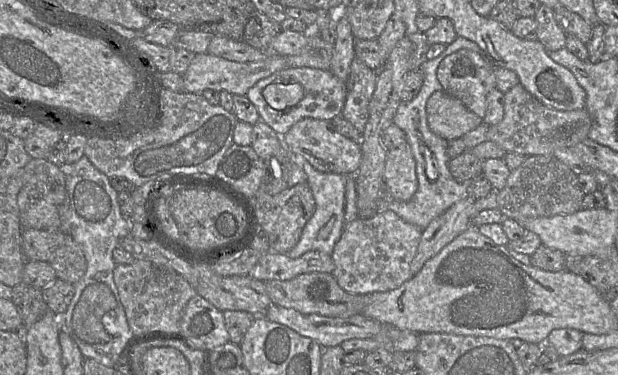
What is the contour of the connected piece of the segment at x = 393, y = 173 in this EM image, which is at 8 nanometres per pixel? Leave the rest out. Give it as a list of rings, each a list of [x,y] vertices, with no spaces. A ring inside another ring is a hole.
[[[408,143],[387,151],[384,183],[386,195],[397,201],[409,201],[416,193],[416,161]]]

